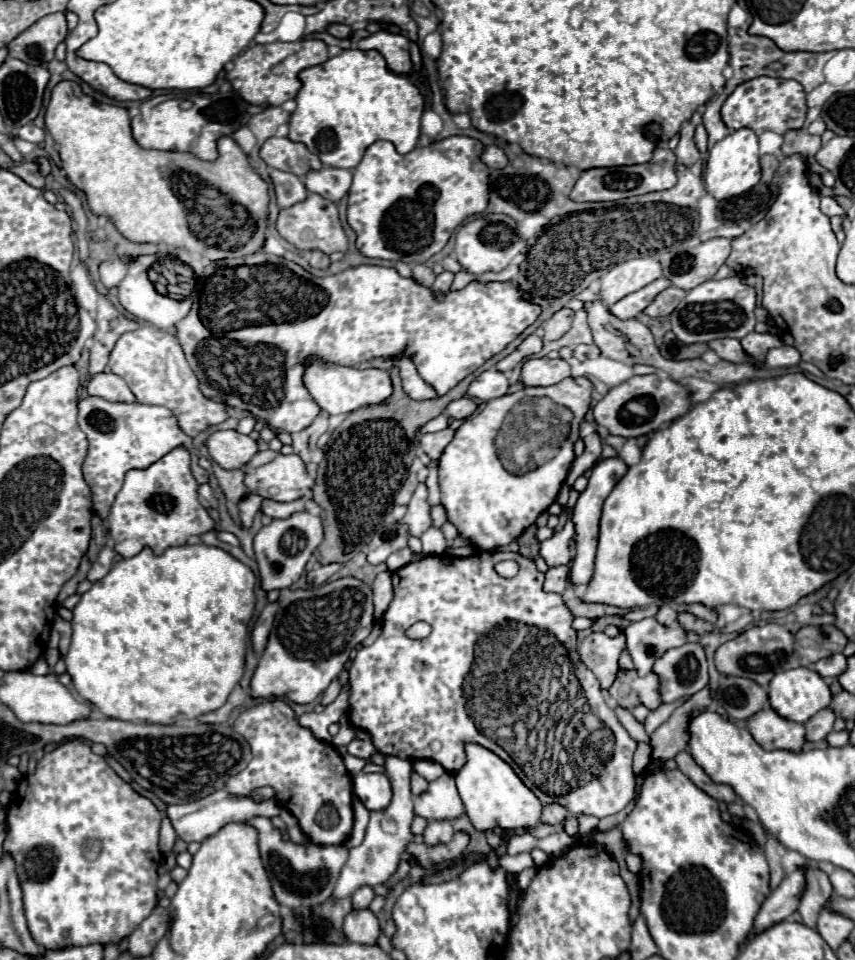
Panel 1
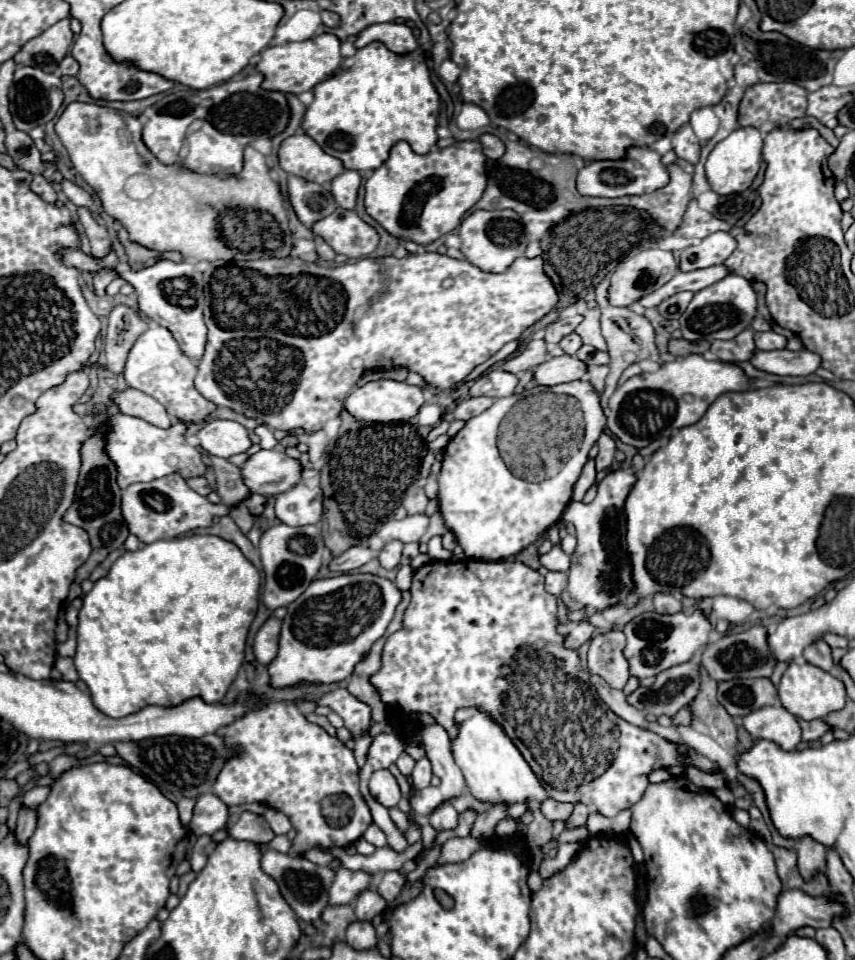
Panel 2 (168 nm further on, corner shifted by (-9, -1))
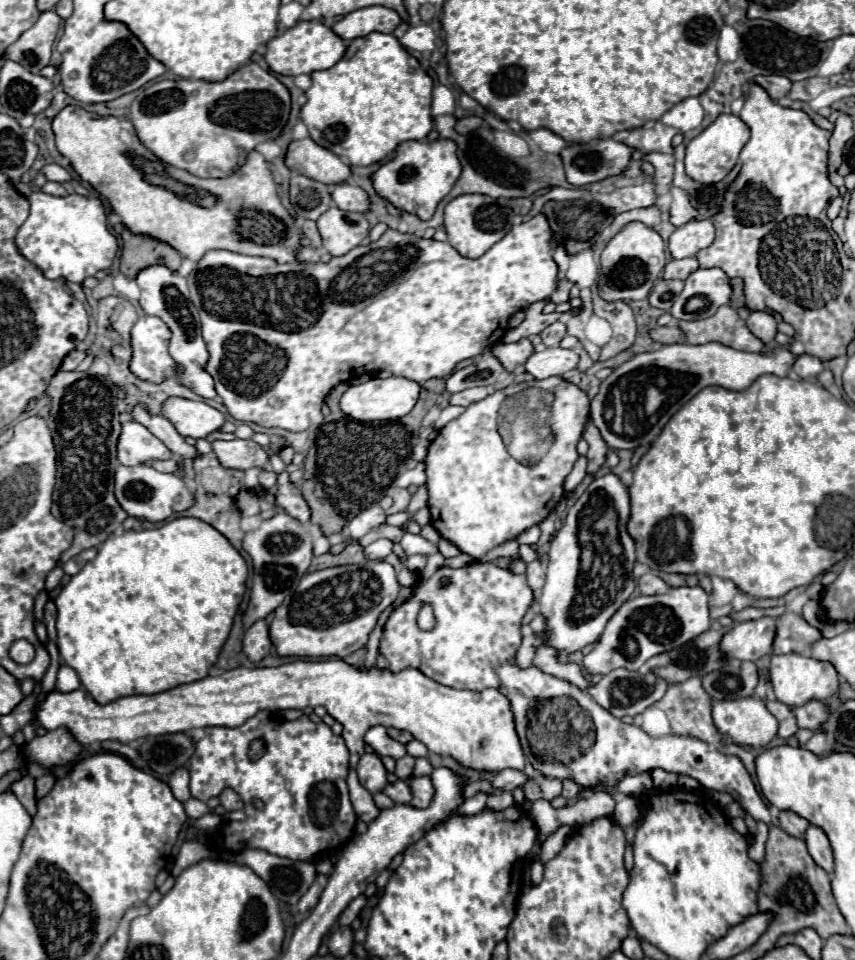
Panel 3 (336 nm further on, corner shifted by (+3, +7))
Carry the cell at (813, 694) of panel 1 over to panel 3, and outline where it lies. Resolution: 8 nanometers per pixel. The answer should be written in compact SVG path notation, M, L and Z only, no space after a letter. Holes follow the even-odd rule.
M772 654L770 656L770 682L774 686L776 700L798 708L810 700L828 700L838 692L838 674L832 664L808 658L804 654Z

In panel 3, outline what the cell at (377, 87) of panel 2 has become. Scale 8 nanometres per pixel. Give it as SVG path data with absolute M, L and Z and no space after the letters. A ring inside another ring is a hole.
M372 32L368 36L354 38L336 66L322 72L312 72L310 78L312 86L306 90L306 104L300 110L300 118L308 126L310 138L316 144L340 158L346 158L352 166L370 166L380 162L390 156L400 142L424 140L432 130L432 78L392 34Z

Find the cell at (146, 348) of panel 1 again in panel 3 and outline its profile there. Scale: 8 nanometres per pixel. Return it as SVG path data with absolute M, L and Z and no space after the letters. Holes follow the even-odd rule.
M142 316L132 328L130 372L150 384L162 384L166 378L180 376L180 366L168 356L168 326L156 316Z

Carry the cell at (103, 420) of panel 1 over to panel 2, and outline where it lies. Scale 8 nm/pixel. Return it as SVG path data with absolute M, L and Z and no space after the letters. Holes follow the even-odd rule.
M114 414L108 420L108 426L110 426L108 456L112 456L112 460L118 468L118 480L120 480L122 490L128 484L164 478L174 472L180 474L182 478L192 478L192 476L202 476L206 470L206 466L202 462L202 454L184 440L186 424L182 424L182 422L172 424L172 428L168 428L168 430L162 430L162 428L156 428L134 416Z

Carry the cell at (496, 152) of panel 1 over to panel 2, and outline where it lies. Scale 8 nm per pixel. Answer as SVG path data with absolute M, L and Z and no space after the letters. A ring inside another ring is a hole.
M482 134L478 138L478 142L482 144L482 152L486 158L490 160L498 160L504 154L504 144L500 138L496 138L494 134Z

